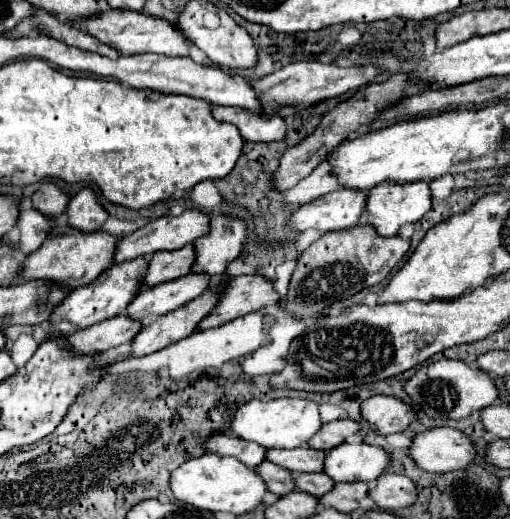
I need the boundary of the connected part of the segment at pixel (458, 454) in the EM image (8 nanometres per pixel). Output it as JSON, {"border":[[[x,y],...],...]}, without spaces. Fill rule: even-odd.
{"border":[[[436,427],[418,433],[412,439],[408,455],[422,471],[446,473],[464,469],[472,461],[474,449],[464,433],[452,427]]]}

